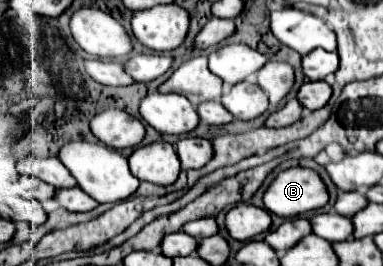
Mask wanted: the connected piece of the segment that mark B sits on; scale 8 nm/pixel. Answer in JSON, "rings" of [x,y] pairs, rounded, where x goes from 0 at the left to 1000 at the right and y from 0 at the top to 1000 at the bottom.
{"rings":[[[775,624],[728,647],[702,692],[687,752],[702,797],[739,820],[765,820],[849,774],[859,759],[859,722],[822,639]]]}

